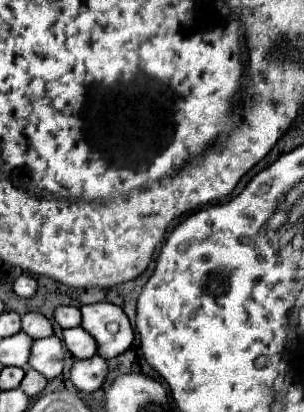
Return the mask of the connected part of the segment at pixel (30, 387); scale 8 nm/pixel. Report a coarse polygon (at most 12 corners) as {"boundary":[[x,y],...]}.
{"boundary":[[27,370],[21,390],[27,396],[43,392],[47,378],[37,370]]}

